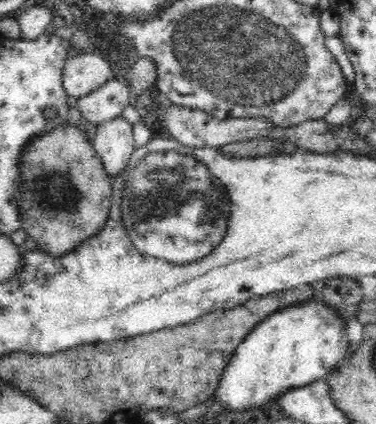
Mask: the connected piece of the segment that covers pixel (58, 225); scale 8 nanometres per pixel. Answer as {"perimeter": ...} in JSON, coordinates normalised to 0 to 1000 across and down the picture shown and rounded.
{"perimeter":[[[152,295],[136,309],[120,309],[66,337],[51,375],[56,401],[56,441],[51,441],[51,500],[56,500],[56,538],[77,559],[88,559],[109,592],[152,606],[176,601],[210,583],[226,564],[253,554],[279,521],[290,517],[298,479],[298,420],[279,403],[269,373],[250,354],[245,335],[231,325],[213,297]]]}

